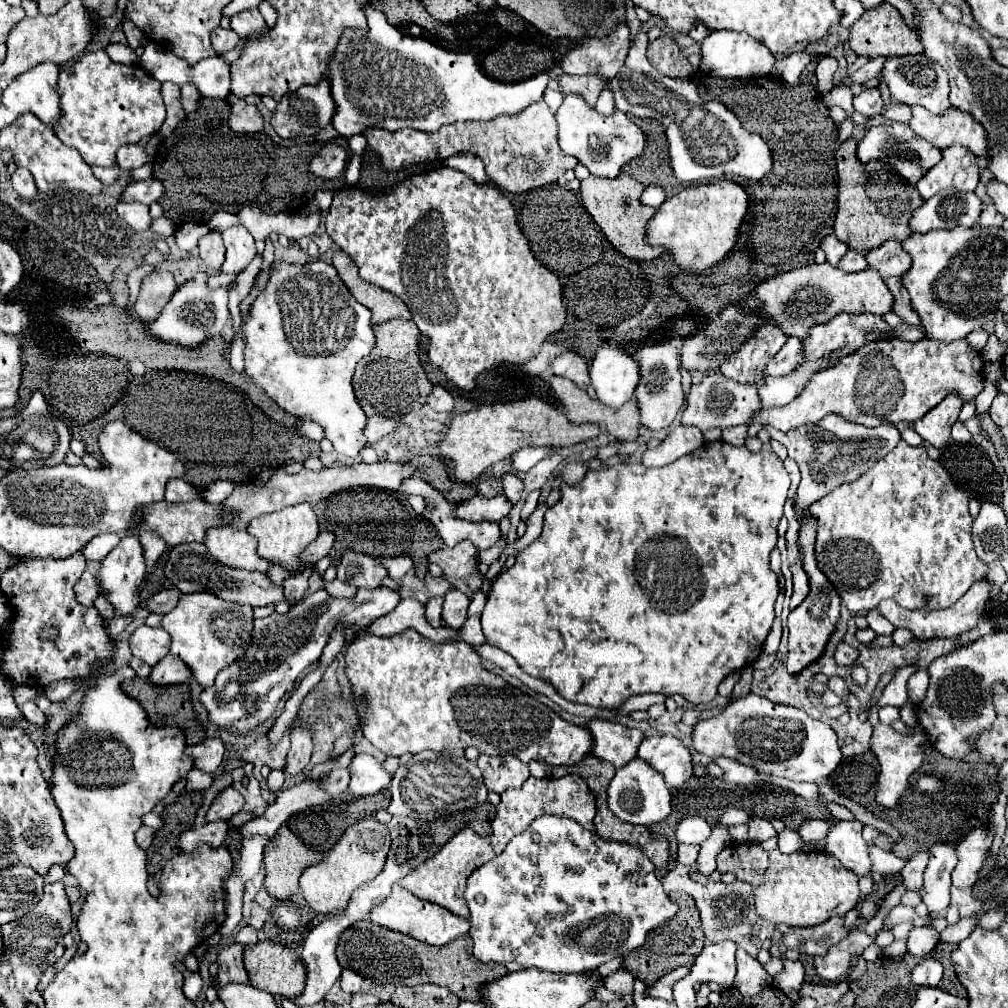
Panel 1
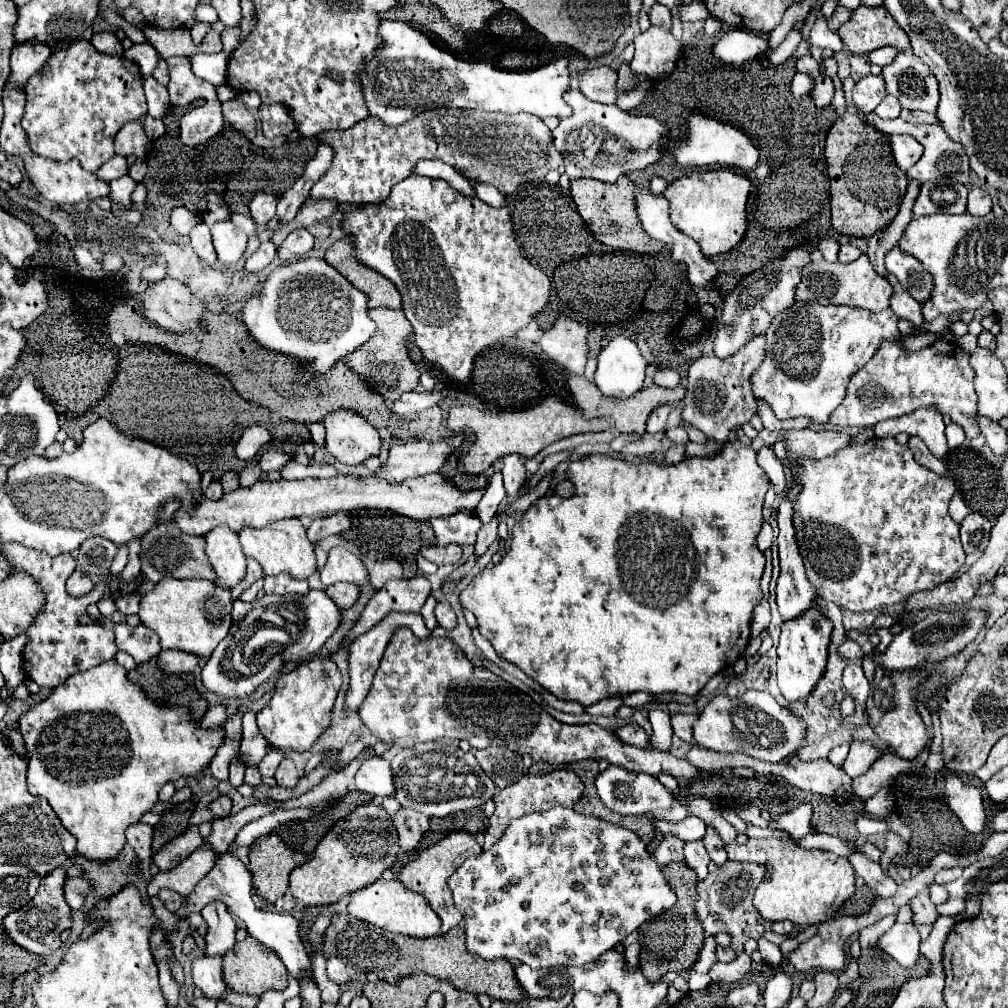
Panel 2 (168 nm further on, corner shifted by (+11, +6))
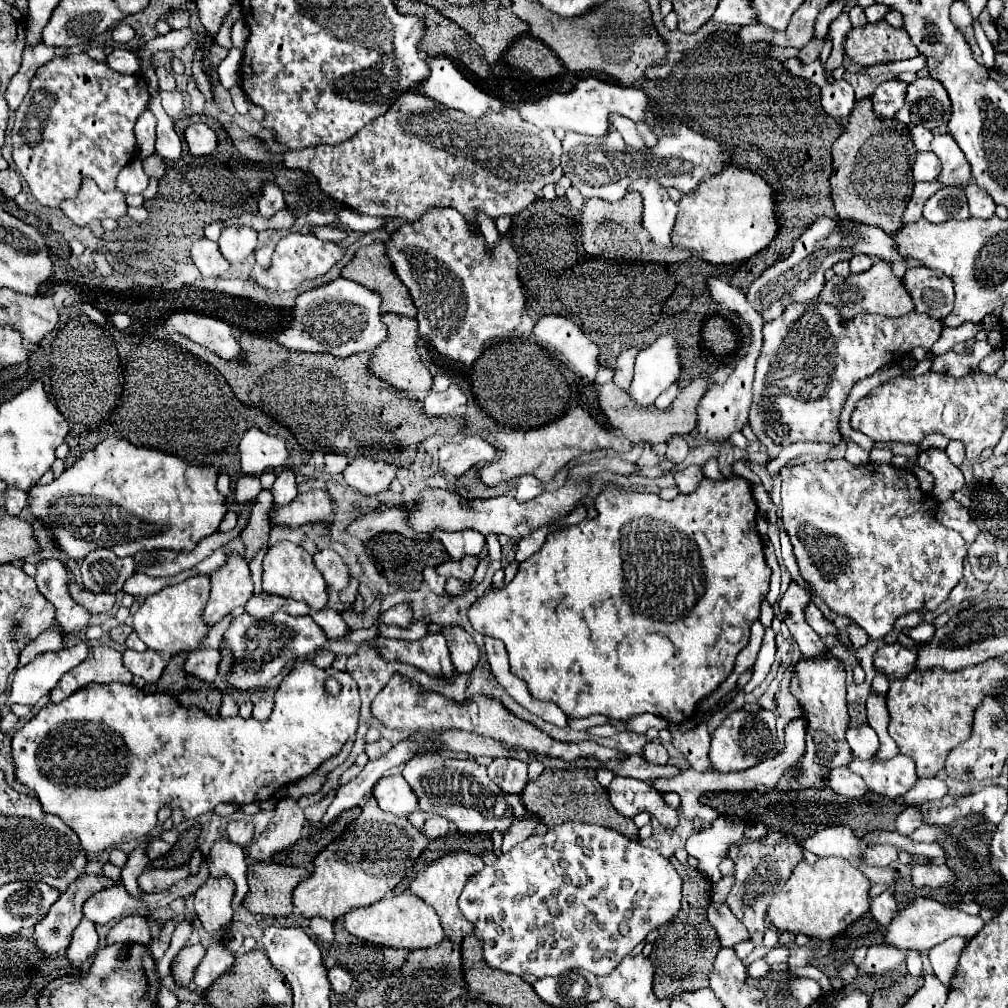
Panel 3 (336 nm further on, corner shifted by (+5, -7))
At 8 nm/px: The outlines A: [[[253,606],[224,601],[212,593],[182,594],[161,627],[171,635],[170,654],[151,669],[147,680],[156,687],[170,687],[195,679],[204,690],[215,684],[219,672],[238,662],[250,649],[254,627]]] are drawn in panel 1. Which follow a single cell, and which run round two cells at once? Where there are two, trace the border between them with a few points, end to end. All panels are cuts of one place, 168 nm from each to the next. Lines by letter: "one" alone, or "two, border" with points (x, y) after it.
A: two, border (170, 654), (177, 657), (184, 664), (191, 678)

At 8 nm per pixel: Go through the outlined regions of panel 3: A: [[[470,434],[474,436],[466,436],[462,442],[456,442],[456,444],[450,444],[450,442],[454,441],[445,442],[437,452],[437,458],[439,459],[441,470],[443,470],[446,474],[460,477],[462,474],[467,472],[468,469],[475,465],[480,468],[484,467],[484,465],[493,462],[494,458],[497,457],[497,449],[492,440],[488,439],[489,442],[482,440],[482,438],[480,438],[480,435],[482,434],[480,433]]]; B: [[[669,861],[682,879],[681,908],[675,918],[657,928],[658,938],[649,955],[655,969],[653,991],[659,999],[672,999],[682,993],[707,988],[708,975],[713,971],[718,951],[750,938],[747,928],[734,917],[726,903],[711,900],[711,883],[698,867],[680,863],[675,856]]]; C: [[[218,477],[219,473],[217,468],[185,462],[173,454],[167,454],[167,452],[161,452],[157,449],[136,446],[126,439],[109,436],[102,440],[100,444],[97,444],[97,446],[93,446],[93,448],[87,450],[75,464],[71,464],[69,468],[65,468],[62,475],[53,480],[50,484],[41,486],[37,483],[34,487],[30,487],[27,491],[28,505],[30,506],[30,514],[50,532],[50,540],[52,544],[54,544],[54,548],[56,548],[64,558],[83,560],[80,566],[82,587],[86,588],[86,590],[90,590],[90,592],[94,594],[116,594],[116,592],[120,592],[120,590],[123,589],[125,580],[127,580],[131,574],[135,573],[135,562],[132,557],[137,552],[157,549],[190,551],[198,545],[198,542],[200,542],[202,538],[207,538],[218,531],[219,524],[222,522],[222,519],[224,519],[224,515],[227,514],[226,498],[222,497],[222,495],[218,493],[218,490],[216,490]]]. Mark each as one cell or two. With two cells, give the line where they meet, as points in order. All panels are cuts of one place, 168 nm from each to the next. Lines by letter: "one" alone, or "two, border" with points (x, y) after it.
A: one
B: two, border (711, 900), (705, 910), (705, 915), (707, 922), (717, 933), (718, 943), (721, 947)
C: two, border (132, 556), (119, 557), (111, 549), (102, 547), (93, 549), (82, 559)

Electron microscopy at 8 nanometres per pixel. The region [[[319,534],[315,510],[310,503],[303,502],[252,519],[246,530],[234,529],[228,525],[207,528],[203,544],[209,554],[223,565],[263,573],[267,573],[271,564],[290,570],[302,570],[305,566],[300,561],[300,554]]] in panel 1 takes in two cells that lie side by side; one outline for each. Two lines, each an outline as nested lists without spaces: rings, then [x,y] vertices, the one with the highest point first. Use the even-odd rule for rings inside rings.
[[[307,502],[291,505],[282,511],[266,513],[252,519],[246,530],[258,543],[258,555],[270,564],[280,565],[290,570],[305,569],[304,563],[300,561],[300,554],[320,534],[315,510]]]
[[[228,525],[205,530],[203,544],[217,561],[223,565],[267,573],[270,562],[257,552],[256,539],[247,530],[234,529]]]

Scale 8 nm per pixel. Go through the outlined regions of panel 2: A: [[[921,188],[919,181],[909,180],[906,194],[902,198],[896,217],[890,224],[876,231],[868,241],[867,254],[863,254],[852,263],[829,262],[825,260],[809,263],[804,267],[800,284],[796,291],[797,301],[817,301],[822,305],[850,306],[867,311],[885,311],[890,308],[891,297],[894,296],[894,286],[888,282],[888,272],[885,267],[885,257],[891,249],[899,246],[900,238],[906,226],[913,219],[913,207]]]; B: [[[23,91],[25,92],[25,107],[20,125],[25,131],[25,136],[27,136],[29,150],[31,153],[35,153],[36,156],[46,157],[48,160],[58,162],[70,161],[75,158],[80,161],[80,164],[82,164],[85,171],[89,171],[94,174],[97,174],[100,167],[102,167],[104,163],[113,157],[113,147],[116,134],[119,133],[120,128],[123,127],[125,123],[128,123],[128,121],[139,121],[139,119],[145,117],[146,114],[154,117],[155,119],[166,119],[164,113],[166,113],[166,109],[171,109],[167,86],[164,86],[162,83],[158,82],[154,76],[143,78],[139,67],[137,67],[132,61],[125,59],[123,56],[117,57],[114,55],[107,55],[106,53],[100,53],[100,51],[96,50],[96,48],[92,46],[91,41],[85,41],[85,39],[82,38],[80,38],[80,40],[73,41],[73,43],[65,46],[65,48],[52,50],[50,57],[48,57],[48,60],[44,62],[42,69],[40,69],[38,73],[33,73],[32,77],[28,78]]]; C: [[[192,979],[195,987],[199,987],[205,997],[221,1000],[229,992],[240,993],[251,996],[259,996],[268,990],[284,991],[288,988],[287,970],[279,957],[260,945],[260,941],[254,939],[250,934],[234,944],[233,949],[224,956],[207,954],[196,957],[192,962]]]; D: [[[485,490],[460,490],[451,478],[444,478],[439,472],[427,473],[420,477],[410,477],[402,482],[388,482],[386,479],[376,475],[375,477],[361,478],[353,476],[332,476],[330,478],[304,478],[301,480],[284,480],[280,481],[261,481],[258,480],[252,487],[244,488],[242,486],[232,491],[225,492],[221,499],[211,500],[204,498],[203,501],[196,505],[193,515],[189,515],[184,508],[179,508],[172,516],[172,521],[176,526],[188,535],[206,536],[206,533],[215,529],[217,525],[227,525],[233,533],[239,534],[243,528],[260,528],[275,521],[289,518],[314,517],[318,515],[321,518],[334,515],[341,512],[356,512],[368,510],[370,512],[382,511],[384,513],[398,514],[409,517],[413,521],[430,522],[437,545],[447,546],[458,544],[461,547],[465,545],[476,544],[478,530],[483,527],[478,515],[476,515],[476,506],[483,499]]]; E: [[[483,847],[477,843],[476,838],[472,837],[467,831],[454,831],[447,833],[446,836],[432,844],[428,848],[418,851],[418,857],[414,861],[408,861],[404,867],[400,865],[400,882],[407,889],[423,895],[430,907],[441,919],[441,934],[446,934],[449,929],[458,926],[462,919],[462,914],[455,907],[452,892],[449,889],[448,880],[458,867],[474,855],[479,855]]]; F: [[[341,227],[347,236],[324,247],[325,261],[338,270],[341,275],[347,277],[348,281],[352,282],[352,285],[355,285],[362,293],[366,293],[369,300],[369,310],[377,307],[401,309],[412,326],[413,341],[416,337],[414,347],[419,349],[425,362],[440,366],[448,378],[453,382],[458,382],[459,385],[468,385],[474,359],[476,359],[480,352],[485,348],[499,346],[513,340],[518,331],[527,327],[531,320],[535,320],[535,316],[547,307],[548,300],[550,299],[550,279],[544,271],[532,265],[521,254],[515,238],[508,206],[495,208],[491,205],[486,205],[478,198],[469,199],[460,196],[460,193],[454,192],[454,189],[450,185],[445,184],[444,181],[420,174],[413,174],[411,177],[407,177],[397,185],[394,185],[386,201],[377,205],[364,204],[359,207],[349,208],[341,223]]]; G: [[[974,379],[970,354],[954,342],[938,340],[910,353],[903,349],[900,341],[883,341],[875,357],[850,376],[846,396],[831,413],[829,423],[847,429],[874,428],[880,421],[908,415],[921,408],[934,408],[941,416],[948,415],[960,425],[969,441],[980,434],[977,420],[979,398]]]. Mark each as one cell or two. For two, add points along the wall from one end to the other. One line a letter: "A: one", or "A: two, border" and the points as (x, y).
A: two, border (867, 253), (873, 268), (879, 274), (887, 276)
B: two, border (143, 78), (142, 88), (146, 99), (147, 113)
C: two, border (222, 956), (221, 977), (229, 991)
D: two, border (474, 512), (465, 509), (456, 512), (452, 516), (435, 517), (429, 521)
E: one
F: two, border (347, 236), (355, 248), (355, 256), (383, 274), (393, 284), (400, 295), (401, 308)
G: one

